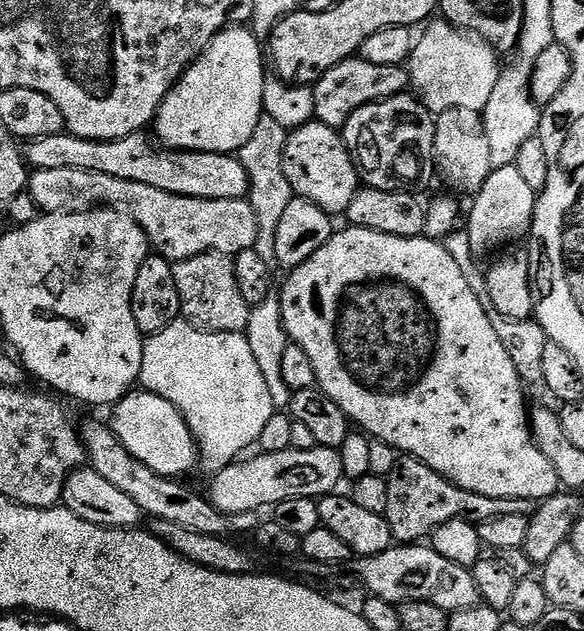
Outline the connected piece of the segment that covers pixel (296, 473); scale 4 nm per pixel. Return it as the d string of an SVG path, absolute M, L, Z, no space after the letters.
M286 448L283 452L255 454L252 460L239 458L227 462L211 480L209 499L218 512L228 518L255 512L258 508L270 509L285 502L285 498L322 498L336 491L339 483L344 483L341 454L338 448L297 450Z

